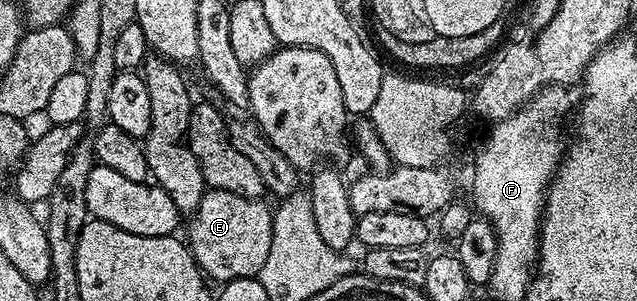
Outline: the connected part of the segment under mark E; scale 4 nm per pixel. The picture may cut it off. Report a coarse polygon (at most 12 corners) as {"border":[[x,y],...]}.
{"border":[[218,188],[188,217],[210,281],[248,280],[271,251],[265,202]]}

